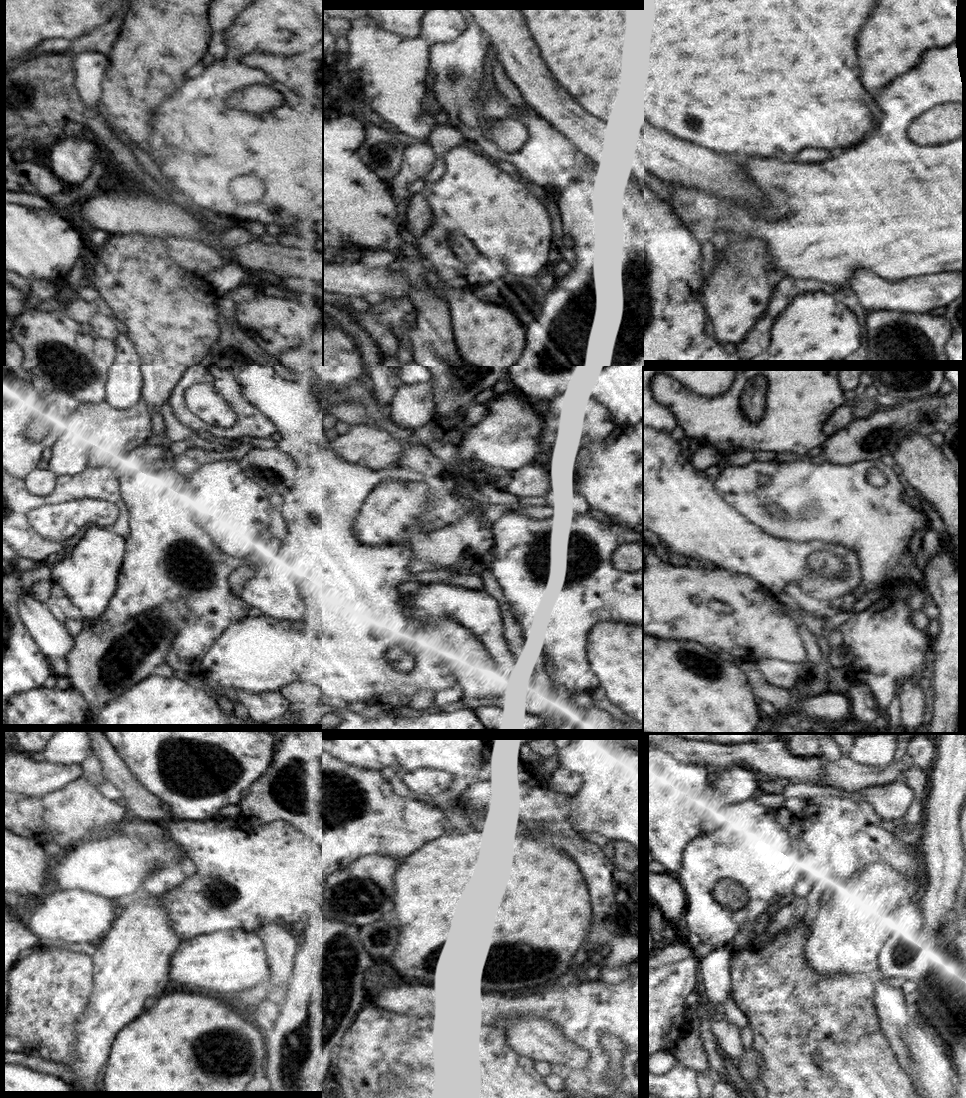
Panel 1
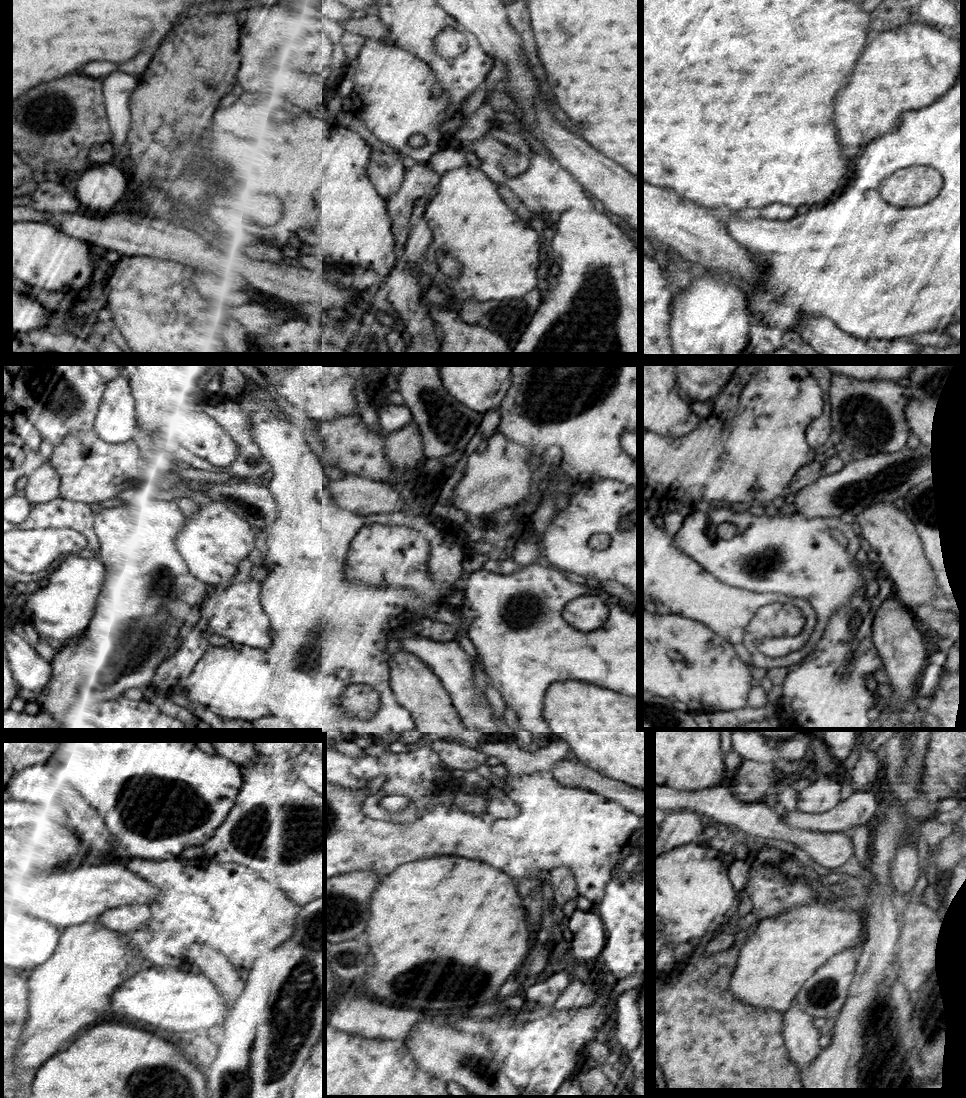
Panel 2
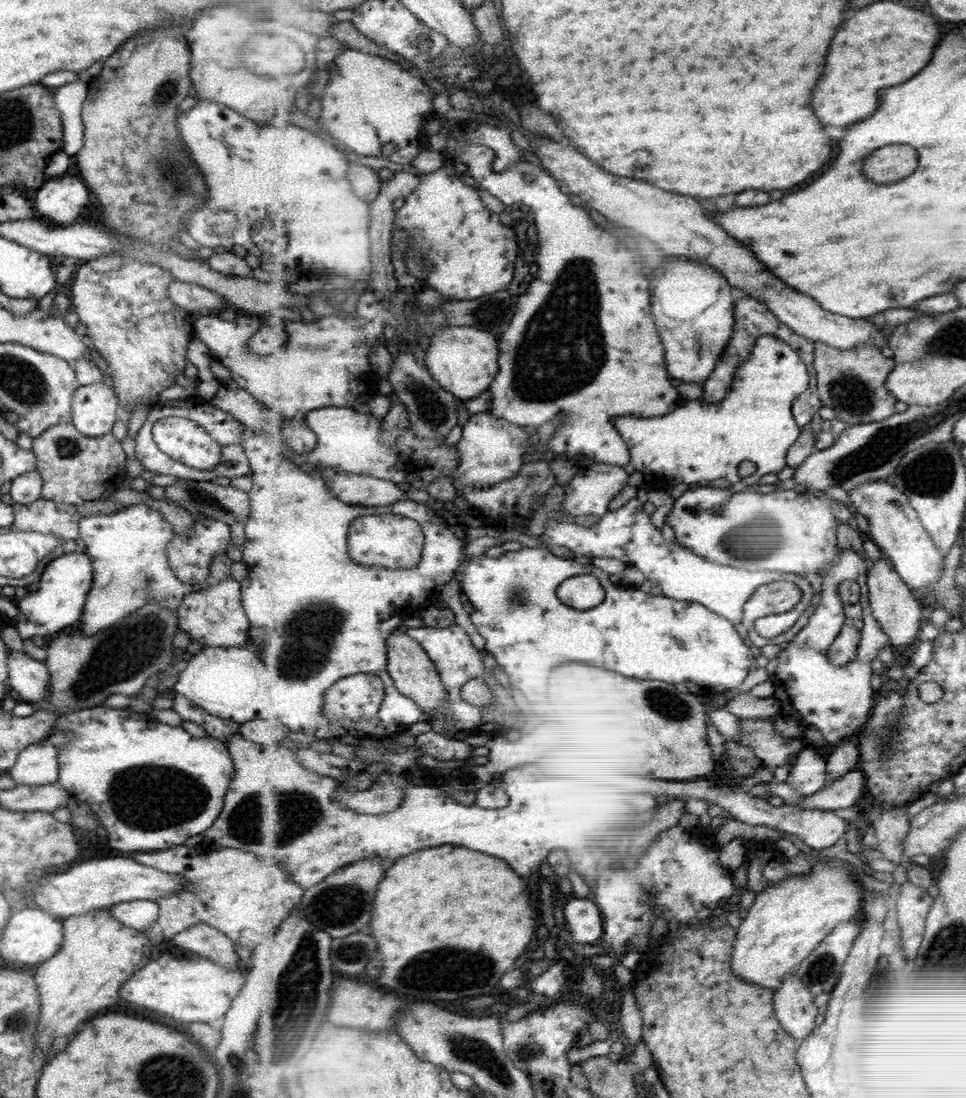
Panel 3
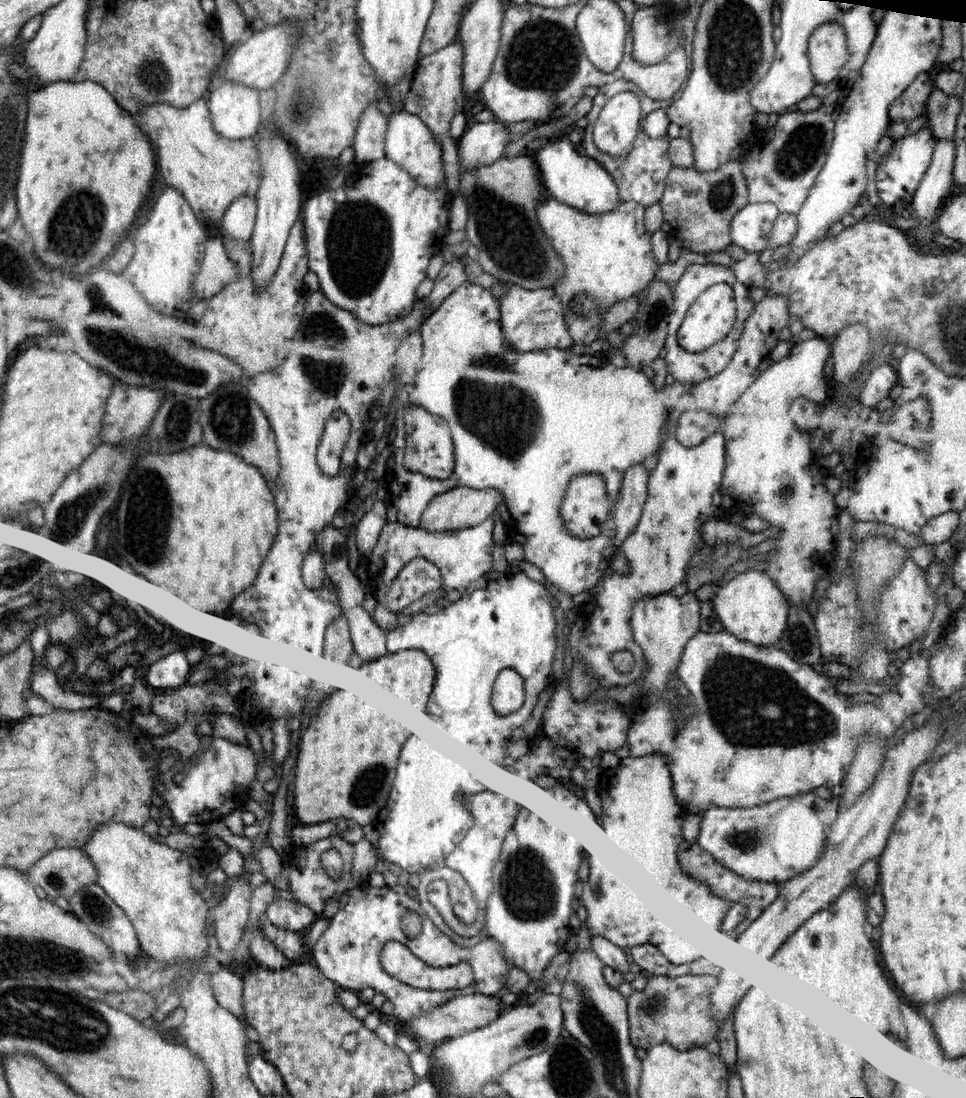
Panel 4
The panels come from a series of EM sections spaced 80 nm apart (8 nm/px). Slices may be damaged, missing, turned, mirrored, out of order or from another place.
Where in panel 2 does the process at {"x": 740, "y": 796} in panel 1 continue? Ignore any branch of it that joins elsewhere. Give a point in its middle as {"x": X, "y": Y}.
{"x": 680, "y": 829}

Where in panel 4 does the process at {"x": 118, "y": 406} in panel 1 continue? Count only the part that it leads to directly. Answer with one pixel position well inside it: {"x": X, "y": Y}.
{"x": 751, "y": 225}

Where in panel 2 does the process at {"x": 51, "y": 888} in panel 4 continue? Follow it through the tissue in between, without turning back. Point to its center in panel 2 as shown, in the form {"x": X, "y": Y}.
{"x": 803, "y": 1037}

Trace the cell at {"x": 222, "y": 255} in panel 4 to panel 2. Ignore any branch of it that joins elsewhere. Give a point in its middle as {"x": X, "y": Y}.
{"x": 230, "y": 982}

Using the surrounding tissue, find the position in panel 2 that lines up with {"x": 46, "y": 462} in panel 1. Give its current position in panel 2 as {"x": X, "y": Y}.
{"x": 19, "y": 488}

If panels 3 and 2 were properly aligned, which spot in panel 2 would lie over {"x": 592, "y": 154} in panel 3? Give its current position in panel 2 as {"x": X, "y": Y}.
{"x": 618, "y": 159}

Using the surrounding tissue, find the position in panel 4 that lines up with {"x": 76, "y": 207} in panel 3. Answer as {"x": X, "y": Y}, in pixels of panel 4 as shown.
{"x": 956, "y": 233}

